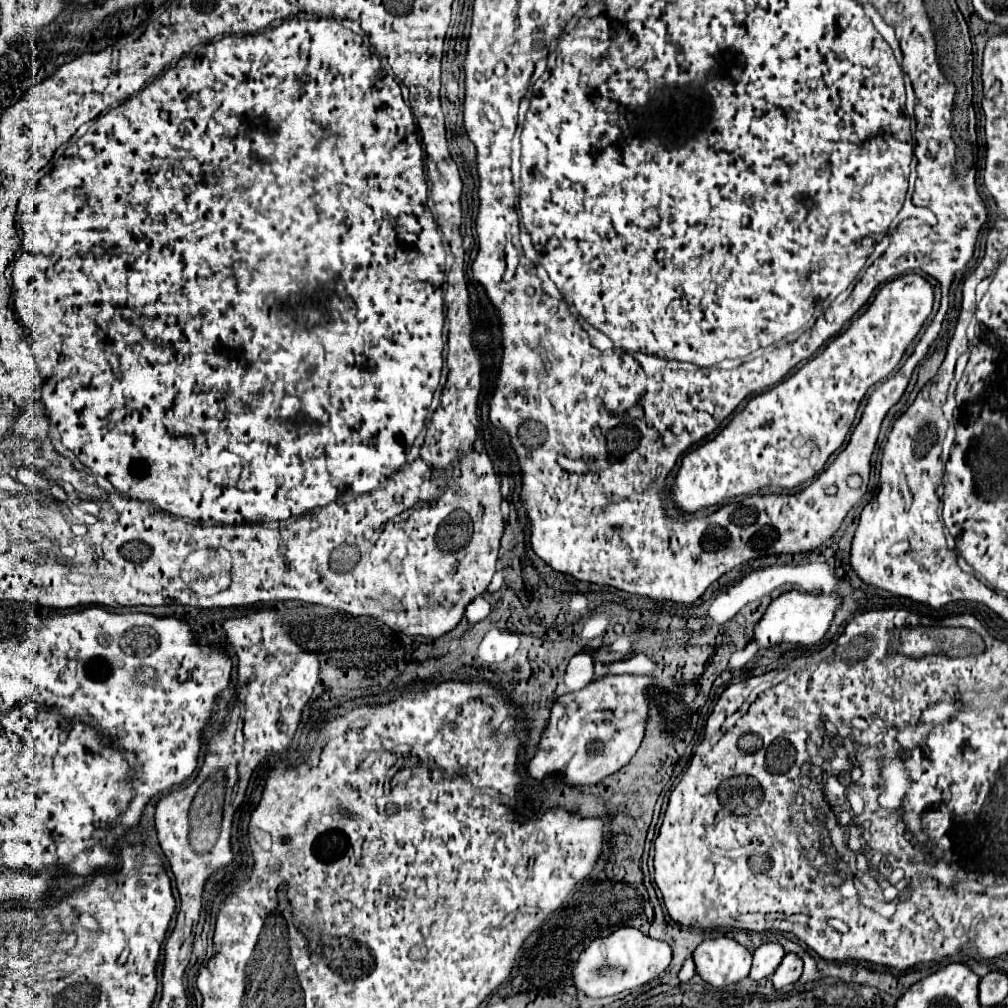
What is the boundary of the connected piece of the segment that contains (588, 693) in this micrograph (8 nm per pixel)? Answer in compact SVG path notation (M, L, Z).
M605 676L575 694L565 694L555 700L547 730L539 742L535 758L529 762L529 776L543 780L551 774L561 774L569 784L597 784L605 776L623 768L637 752L649 716L649 690L655 686L653 676Z

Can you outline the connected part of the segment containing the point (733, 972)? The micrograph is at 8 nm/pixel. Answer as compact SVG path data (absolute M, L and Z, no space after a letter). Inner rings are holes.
M721 936L705 940L693 954L697 974L713 988L735 986L745 980L751 968L751 954L739 942Z

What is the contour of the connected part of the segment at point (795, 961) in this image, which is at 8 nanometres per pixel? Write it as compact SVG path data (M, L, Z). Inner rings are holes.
M785 954L781 966L777 968L777 972L771 978L775 990L781 990L781 988L797 982L801 972L803 972L803 960L797 954Z

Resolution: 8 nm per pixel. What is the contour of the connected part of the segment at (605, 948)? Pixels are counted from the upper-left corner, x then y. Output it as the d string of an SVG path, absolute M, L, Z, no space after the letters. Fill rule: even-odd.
M619 928L607 938L597 938L589 944L585 954L573 968L573 982L585 996L601 998L613 996L629 988L637 988L659 976L671 962L671 948L661 940L653 940L637 928Z

